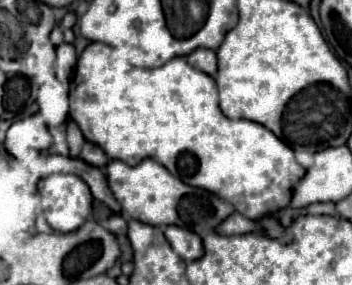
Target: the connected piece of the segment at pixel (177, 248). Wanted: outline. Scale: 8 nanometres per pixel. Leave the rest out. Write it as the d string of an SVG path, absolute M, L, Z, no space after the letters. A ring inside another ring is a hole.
M168 226L166 228L166 240L174 248L174 252L186 262L192 262L192 260L198 260L204 256L202 240L192 230L186 230L180 226Z

